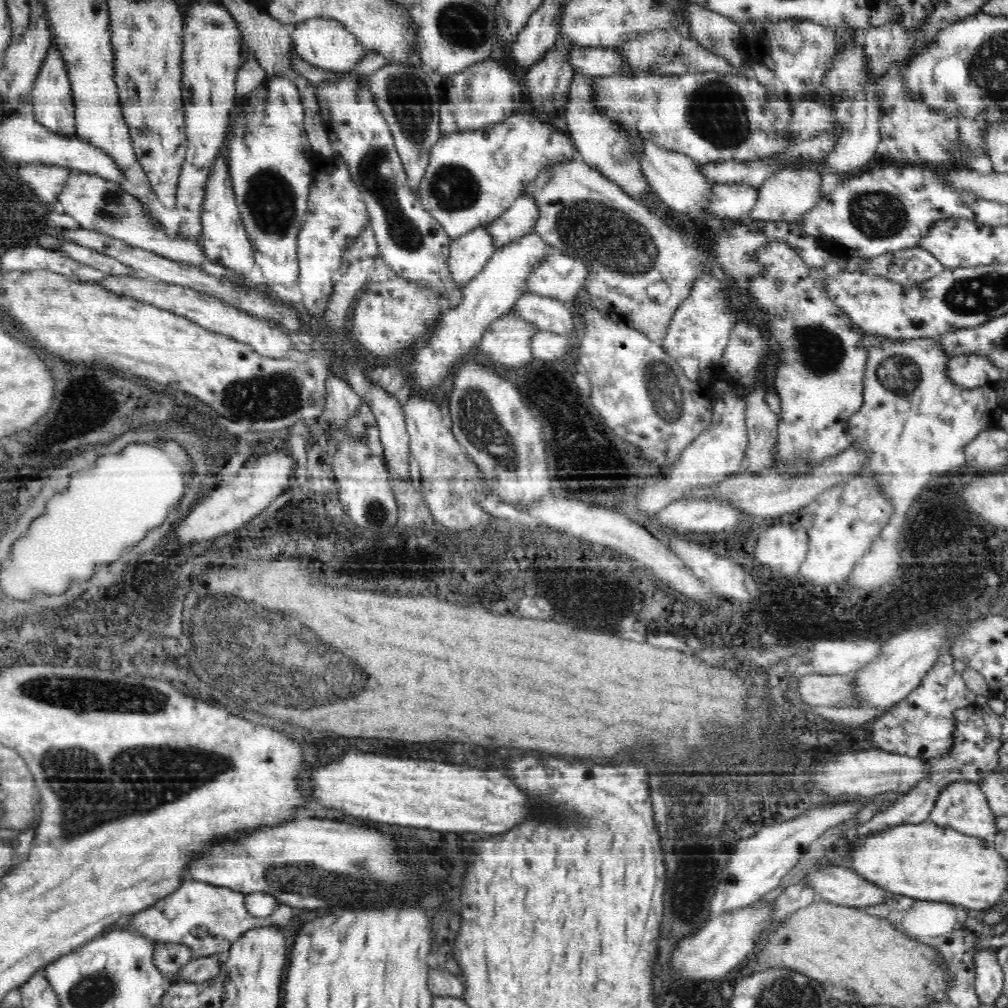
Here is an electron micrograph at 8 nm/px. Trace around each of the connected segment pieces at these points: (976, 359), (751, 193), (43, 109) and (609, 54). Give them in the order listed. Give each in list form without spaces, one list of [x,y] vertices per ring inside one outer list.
[[[960,356],[950,359],[947,377],[960,388],[994,388],[1004,378],[1004,374],[991,364],[990,359],[980,356]]]
[[[720,184],[711,188],[706,212],[712,218],[741,218],[752,211],[758,200],[758,188],[745,184]]]
[[[51,44],[49,54],[46,56],[45,64],[38,74],[30,100],[34,102],[34,112],[32,115],[38,125],[62,137],[76,137],[76,120],[72,99],[72,88],[70,87],[70,77],[66,72],[66,65],[62,61],[62,55],[58,49]]]
[[[572,46],[568,57],[574,74],[584,77],[628,76],[632,72],[616,48]]]

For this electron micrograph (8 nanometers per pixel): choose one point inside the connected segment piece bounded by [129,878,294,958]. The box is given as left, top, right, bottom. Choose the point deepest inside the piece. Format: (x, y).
(208, 919)

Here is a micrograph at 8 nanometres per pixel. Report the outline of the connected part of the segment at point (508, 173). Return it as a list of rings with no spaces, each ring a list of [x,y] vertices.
[[[527,102],[510,120],[488,128],[486,131],[452,132],[441,136],[431,149],[429,164],[419,184],[419,202],[441,224],[451,241],[466,235],[474,228],[494,223],[502,212],[509,210],[520,198],[523,188],[550,164],[577,159],[575,144],[562,125],[541,120]]]

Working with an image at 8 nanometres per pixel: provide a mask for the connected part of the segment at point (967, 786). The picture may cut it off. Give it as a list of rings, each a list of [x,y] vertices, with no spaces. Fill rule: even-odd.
[[[958,780],[958,782],[948,784],[946,788],[942,788],[926,822],[936,824],[939,827],[950,827],[962,834],[987,841],[990,841],[991,837],[1000,831],[996,828],[997,818],[988,804],[986,795],[977,784],[967,780]]]

